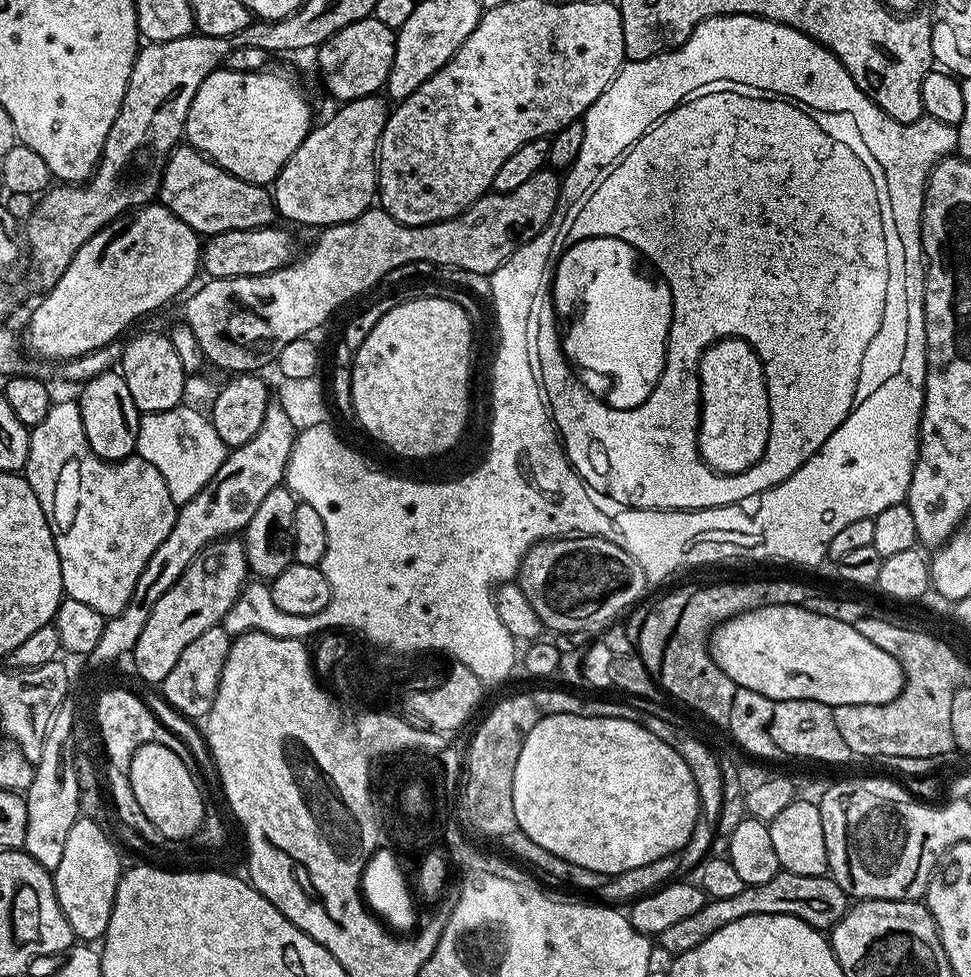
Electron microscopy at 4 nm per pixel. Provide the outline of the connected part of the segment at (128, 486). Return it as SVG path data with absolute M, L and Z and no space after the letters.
M57 399L50 406L50 414L46 414L46 418L42 418L42 422L38 422L38 426L31 429L28 437L28 460L25 462L22 472L29 486L34 490L34 494L48 519L48 525L54 538L54 546L58 550L58 558L62 566L64 596L74 602L83 602L86 606L92 607L93 610L98 610L98 614L102 614L106 618L116 616L130 602L130 598L134 594L134 586L138 582L142 570L146 570L146 562L150 562L154 550L158 550L158 546L162 546L162 542L166 542L166 538L176 521L178 504L177 501L173 500L172 492L166 490L164 476L158 474L158 470L154 466L150 466L150 462L143 460L139 454L133 454L124 460L117 460L115 463L98 458L98 454L94 454L94 450L90 450L90 442L86 442L86 430L82 430L80 406L75 399Z

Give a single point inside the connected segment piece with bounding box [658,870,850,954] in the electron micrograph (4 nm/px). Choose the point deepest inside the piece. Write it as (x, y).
(817, 900)

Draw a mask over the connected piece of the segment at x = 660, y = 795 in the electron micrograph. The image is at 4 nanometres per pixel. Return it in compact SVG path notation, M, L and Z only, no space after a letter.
M572 712L554 714L553 716L541 715L537 724L530 729L521 739L521 753L514 766L513 772L513 810L516 827L525 832L530 842L538 842L542 850L550 850L558 858L570 862L574 866L586 866L590 874L601 872L604 878L621 875L638 866L646 866L650 862L660 860L663 856L679 853L691 838L696 819L700 816L698 790L694 786L694 774L690 766L658 734L646 730L638 722L630 722L626 718L606 718L605 716L576 716Z

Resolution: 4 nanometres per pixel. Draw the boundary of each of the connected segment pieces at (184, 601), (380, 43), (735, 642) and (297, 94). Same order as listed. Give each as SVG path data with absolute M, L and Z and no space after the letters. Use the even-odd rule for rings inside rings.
M221 538L208 544L190 566L186 566L178 582L174 582L158 602L154 602L154 610L150 610L150 618L146 618L146 626L142 626L142 634L130 653L137 674L152 686L161 684L166 674L170 674L174 662L178 662L182 650L186 650L186 646L206 630L217 627L226 610L237 607L236 599L241 599L249 580L250 569L243 539Z
M375 18L359 20L338 30L315 53L320 63L320 76L336 102L375 96L388 83L390 66L394 62L396 32L382 26Z
M798 604L762 606L749 612L738 613L728 619L721 619L720 624L710 633L710 649L714 662L723 670L727 678L735 682L737 688L757 691L758 694L765 695L772 701L813 700L819 704L826 704L831 709L838 706L854 706L855 704L885 704L893 700L904 688L904 671L899 662L886 650L878 650L878 646L874 646L874 642L870 642L870 638L862 638L862 634L858 634L855 624L839 621L838 618L827 612L811 612L810 609Z
M276 68L273 72L234 72L217 70L204 79L198 86L198 94L194 94L194 102L190 102L184 136L187 143L197 152L204 153L213 164L226 170L232 176L251 184L271 185L276 176L286 166L290 154L298 150L298 146L306 139L314 127L312 108L304 97L302 89L288 72Z

